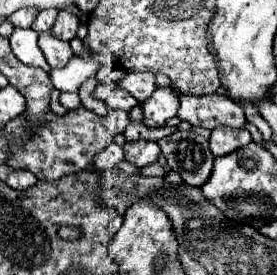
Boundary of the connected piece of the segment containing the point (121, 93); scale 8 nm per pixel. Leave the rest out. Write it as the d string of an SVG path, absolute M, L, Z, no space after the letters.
M113 88L113 94L107 98L107 104L109 104L109 108L119 108L119 110L131 110L133 106L137 106L137 100L129 94L129 92L125 92L125 90L121 90L121 88Z

